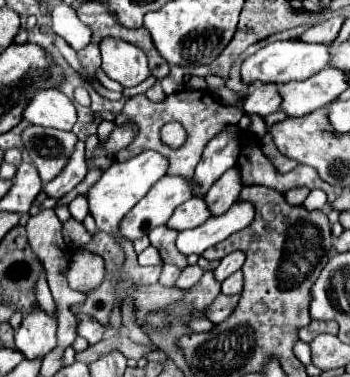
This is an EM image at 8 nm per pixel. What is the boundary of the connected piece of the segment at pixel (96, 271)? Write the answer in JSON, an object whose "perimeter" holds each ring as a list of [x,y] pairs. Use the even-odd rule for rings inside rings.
{"perimeter":[[[84,252],[72,254],[70,266],[68,266],[70,288],[80,290],[84,294],[94,290],[104,278],[104,260],[100,256],[90,254],[90,252],[86,252],[86,254]]]}

